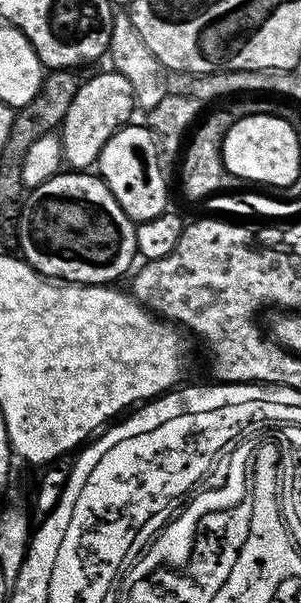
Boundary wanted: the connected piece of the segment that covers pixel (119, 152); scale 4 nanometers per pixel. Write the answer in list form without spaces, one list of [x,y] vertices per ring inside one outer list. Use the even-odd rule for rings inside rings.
[[[145,124],[133,125],[122,126],[109,137],[107,144],[103,144],[95,163],[95,170],[107,184],[126,216],[133,219],[134,223],[143,224],[166,213],[169,186],[165,183],[167,172],[161,167],[161,157],[157,151],[153,131]]]

